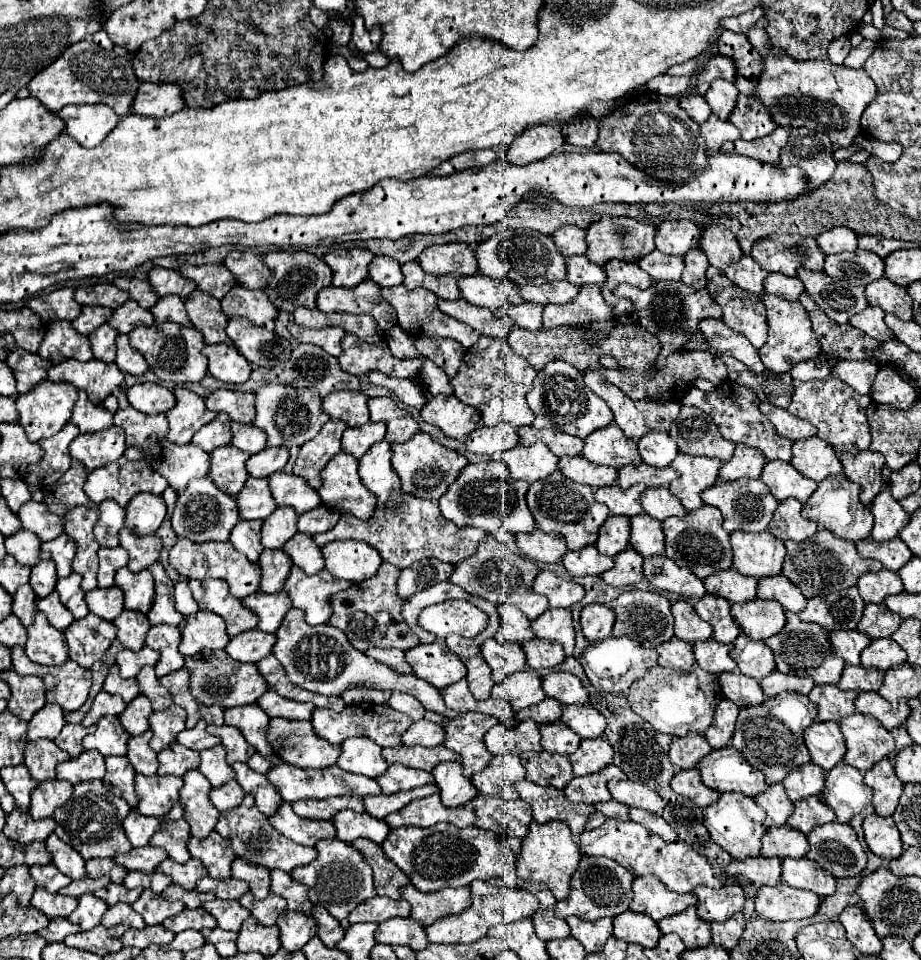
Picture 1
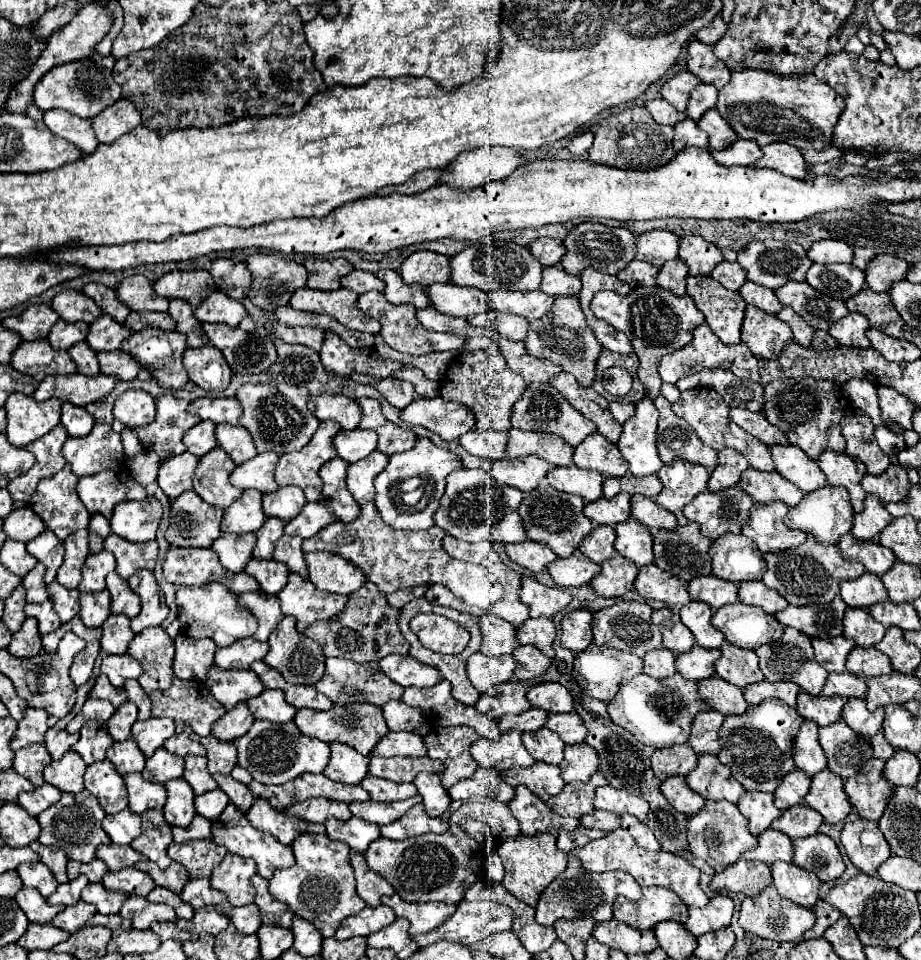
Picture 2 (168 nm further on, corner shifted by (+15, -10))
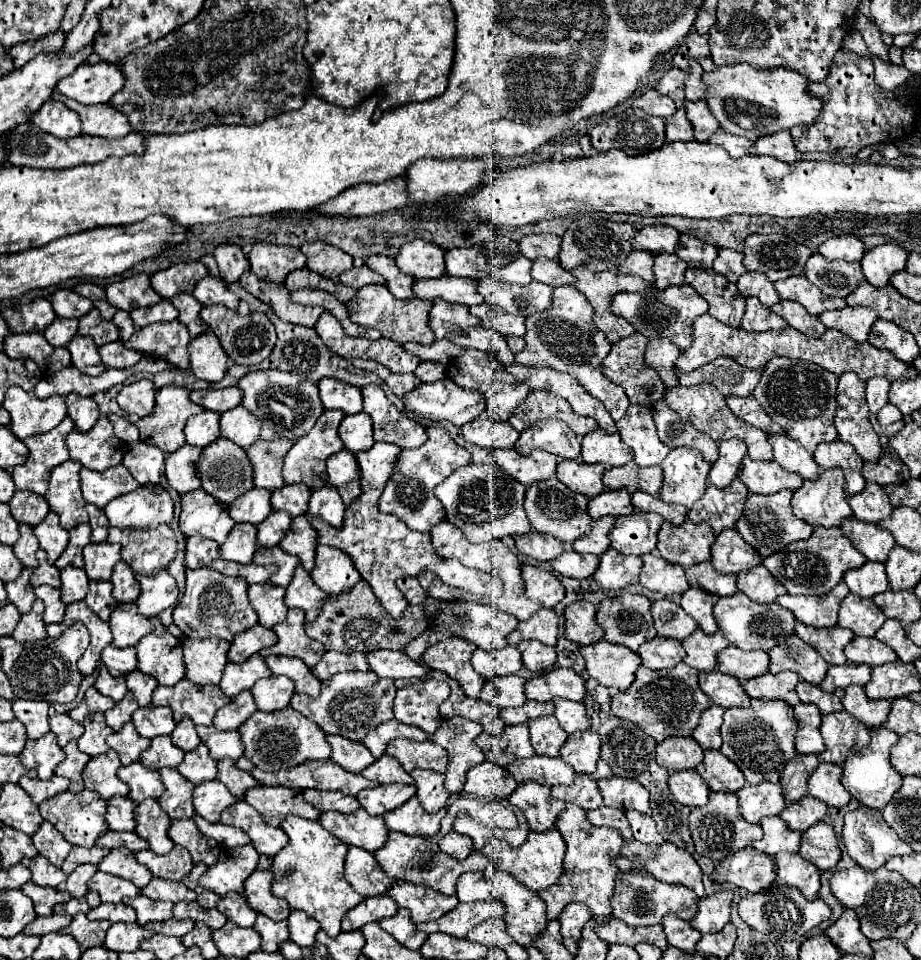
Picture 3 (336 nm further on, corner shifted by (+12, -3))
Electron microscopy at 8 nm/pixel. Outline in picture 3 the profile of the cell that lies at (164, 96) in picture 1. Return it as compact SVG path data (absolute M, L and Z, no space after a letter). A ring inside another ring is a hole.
M54 91L51 100L65 102L71 110L75 110L81 118L81 134L87 136L101 136L101 138L119 138L127 136L127 116L119 116L115 108L109 104L95 104L95 106L83 106L71 98L65 98L63 94Z

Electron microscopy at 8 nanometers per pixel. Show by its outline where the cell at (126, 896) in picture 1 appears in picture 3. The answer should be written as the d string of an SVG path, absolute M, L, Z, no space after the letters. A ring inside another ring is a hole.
M97 872L91 880L89 880L89 890L99 892L101 902L123 902L127 898L137 898L141 892L139 888L135 888L135 884L131 884L129 880L123 880L119 876L111 876L111 874L103 874Z

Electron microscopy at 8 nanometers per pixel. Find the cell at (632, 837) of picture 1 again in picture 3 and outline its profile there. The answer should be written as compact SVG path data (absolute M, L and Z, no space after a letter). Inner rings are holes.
M635 840L631 844L623 844L623 848L619 852L619 860L615 860L615 862L621 870L641 868L641 870L647 870L649 874L653 874L657 880L661 880L665 884L681 884L681 886L691 888L699 898L705 896L699 864L695 862L695 858L687 850L675 846L673 842L663 842L663 844L657 846L657 844L643 844L643 842Z

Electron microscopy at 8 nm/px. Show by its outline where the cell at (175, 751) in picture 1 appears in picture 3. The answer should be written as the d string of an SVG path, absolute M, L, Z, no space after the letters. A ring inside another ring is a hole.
M157 736L151 740L151 746L147 750L141 752L141 760L143 764L147 764L147 768L151 770L161 770L161 768L175 768L181 764L185 752L181 748L177 748L169 736Z

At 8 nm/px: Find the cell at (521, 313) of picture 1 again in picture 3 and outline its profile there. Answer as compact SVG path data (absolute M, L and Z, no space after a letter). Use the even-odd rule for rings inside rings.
M491 310L479 314L481 322L487 324L489 328L501 332L503 336L525 336L525 318L523 316L513 316L501 310Z

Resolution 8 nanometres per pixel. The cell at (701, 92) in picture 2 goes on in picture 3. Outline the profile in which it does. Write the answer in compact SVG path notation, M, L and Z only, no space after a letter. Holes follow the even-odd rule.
M691 60L689 74L687 74L687 80L685 80L685 98L687 100L701 100L701 98L705 98L707 90L703 88L701 76L703 76L703 68L695 60Z

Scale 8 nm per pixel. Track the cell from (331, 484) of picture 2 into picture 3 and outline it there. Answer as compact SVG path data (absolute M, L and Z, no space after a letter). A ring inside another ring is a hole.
M341 450L327 458L327 478L329 484L339 490L345 504L351 504L351 500L355 500L361 492L359 464L349 450Z

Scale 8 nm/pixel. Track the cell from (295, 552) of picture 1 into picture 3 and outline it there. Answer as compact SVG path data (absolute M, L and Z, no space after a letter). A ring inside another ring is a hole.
M297 516L291 522L289 532L285 534L285 538L281 540L281 550L287 554L295 554L303 568L307 572L311 572L313 564L315 564L315 548L317 548L317 530L309 524L309 520L305 516Z

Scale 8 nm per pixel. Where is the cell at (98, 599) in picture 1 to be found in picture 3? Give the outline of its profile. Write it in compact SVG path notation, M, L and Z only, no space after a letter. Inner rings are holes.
M91 580L85 602L101 620L109 620L111 612L117 608L115 598L111 596L111 580Z

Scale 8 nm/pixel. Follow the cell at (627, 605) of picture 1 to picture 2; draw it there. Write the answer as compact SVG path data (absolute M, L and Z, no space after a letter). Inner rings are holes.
M620 601L612 607L606 607L604 611L594 613L592 619L592 633L596 645L614 645L616 649L624 649L636 657L644 657L652 649L662 647L662 635L660 629L650 619L652 607L648 603L638 601Z

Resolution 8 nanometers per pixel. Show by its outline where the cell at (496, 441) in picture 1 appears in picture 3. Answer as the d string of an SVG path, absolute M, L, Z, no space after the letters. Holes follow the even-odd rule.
M487 416L467 422L461 430L467 442L483 448L513 448L519 440L519 432L509 422L489 420Z

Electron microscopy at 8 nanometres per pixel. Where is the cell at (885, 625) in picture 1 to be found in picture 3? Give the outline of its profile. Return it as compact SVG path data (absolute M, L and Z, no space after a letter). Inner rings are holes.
M847 594L839 608L839 626L849 628L855 636L875 636L875 632L883 626L885 614L875 608L871 598L861 598L855 594Z

